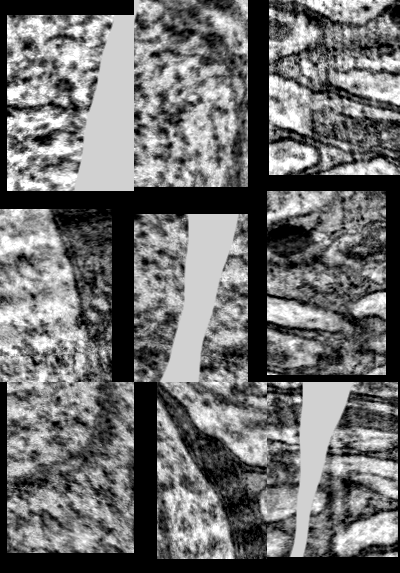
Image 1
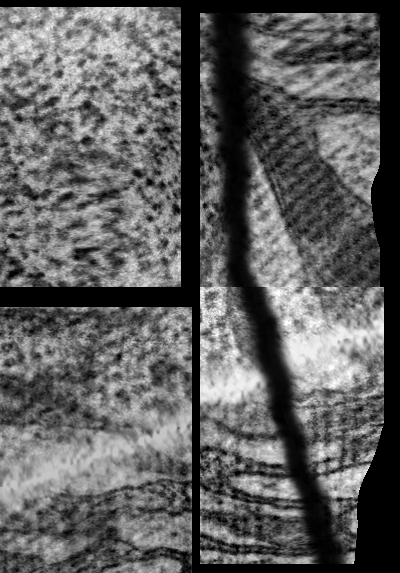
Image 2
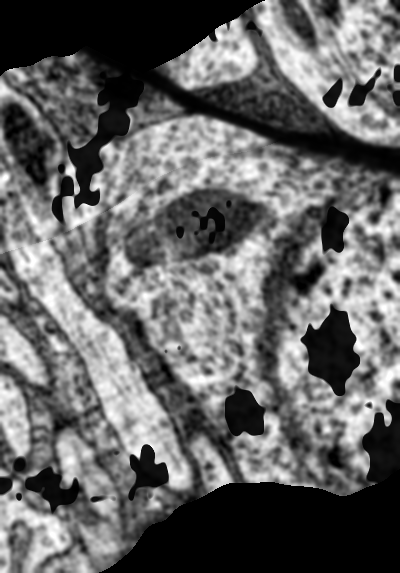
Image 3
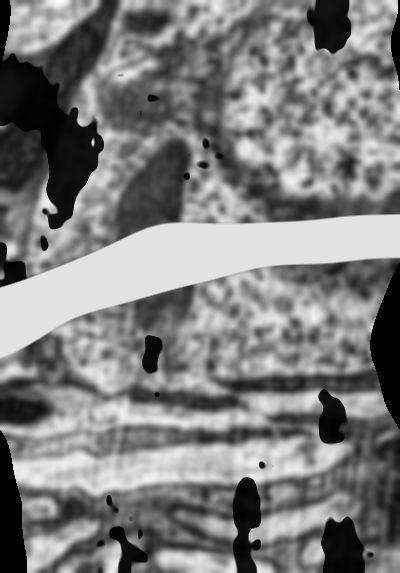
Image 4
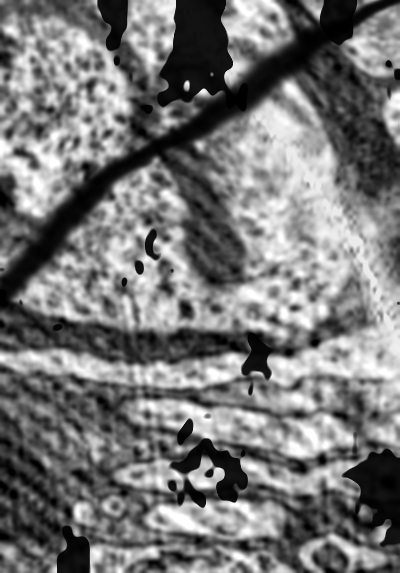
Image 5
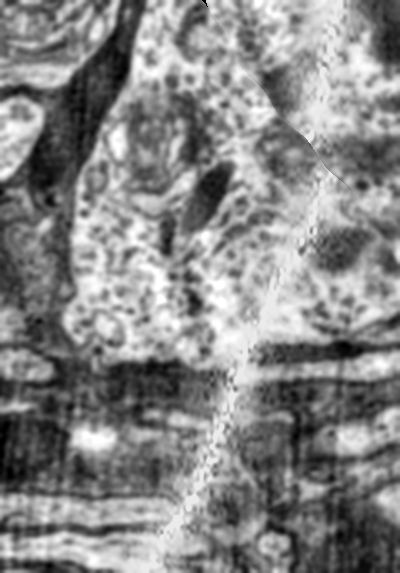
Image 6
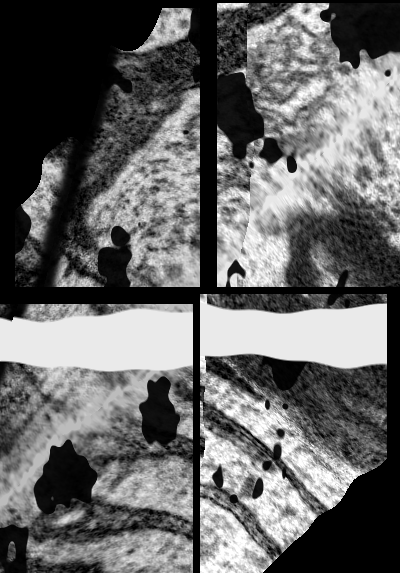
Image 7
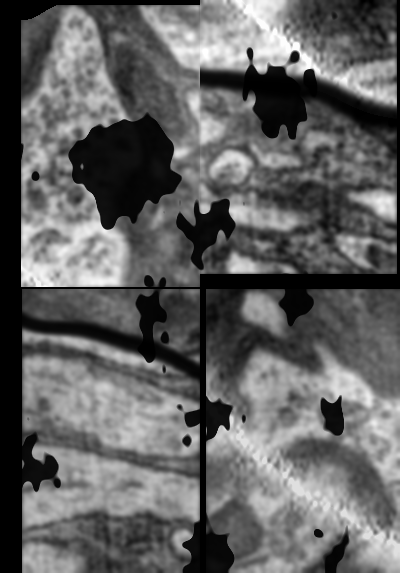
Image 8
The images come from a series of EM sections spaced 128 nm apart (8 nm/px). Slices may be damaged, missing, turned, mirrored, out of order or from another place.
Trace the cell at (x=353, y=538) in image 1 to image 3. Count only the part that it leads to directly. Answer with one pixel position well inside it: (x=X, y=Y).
(x=11, y=407)

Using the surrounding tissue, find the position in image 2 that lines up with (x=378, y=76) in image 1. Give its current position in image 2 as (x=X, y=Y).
(x=240, y=470)

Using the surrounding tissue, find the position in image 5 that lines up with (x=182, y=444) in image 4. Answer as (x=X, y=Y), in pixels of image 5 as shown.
(x=201, y=403)

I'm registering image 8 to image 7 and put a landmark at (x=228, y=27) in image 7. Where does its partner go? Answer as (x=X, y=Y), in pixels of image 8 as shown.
(x=151, y=74)

